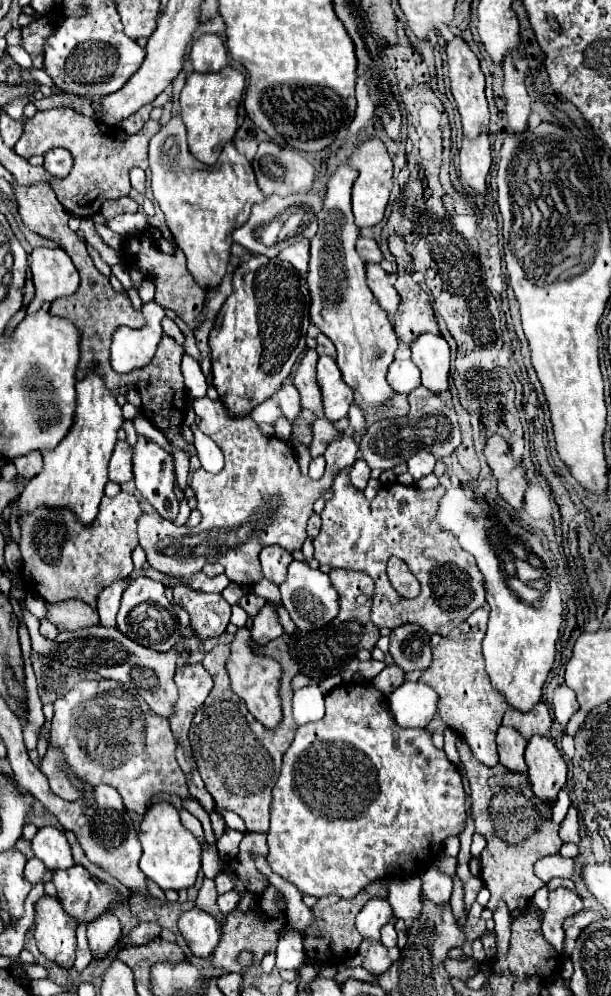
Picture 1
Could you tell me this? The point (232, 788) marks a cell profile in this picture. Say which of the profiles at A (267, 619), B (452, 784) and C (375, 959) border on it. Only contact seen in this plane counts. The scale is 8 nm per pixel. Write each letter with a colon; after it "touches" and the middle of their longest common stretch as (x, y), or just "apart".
A: touches (267, 643)
B: touches (277, 779)
C: apart

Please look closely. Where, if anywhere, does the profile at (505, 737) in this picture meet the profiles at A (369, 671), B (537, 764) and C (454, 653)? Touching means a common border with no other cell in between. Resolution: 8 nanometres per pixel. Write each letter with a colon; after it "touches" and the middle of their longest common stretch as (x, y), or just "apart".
A: apart
B: touches (524, 756)
C: touches (496, 743)

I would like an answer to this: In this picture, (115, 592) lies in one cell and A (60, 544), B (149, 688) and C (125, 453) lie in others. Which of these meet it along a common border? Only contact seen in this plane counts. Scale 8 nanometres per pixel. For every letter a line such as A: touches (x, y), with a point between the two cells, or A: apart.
A: touches (104, 588)
B: touches (106, 626)
C: apart

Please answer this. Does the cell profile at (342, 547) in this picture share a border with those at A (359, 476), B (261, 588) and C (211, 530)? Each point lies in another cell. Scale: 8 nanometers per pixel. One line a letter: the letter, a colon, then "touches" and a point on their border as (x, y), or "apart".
A: touches (352, 484)
B: apart
C: touches (335, 477)

